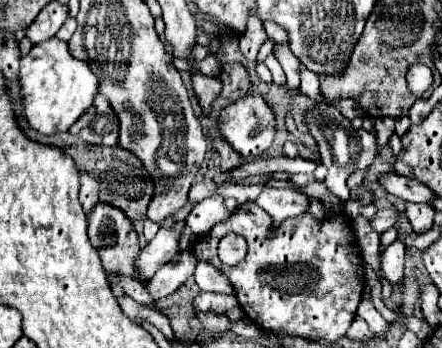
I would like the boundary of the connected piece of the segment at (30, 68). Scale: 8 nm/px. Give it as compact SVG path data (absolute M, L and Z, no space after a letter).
M52 37L34 45L32 51L20 59L20 89L24 115L30 127L44 135L52 135L70 129L70 125L92 107L100 89L100 79L86 61L70 55L66 41Z

